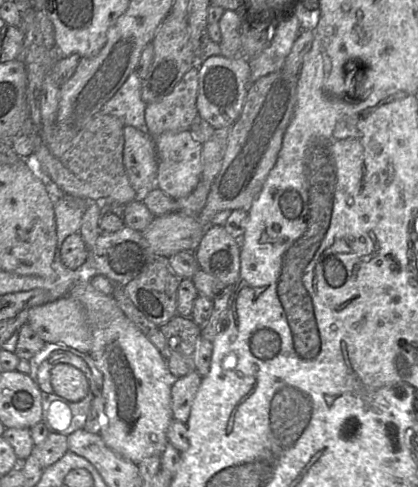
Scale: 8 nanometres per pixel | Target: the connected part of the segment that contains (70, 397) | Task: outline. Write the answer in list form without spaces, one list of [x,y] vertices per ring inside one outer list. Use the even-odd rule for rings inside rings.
[[[71,364],[55,365],[51,369],[50,375],[54,393],[70,402],[81,401],[90,391],[86,375]]]

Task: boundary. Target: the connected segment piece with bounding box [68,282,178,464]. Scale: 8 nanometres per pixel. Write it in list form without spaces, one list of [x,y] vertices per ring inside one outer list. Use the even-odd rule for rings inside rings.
[[[78,282],[68,292],[83,305],[86,323],[90,329],[92,347],[89,353],[103,376],[102,393],[105,414],[100,435],[104,443],[122,457],[138,464],[156,455],[162,455],[167,444],[167,431],[173,418],[172,386],[175,379],[167,360],[145,334],[124,314],[113,296],[96,290],[90,282]]]

